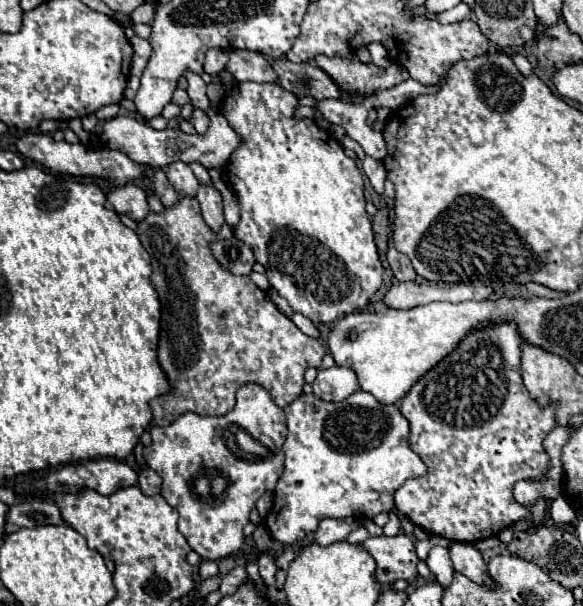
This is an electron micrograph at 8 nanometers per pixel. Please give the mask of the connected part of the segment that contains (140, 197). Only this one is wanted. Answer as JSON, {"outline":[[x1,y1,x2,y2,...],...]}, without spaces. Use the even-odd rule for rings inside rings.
{"outline":[[132,182,122,184,122,186,114,186,108,192,108,200,106,200,104,206,108,210,118,212,118,214,126,214,136,222,146,218,146,214,150,212,144,190,136,184,132,184]]}

